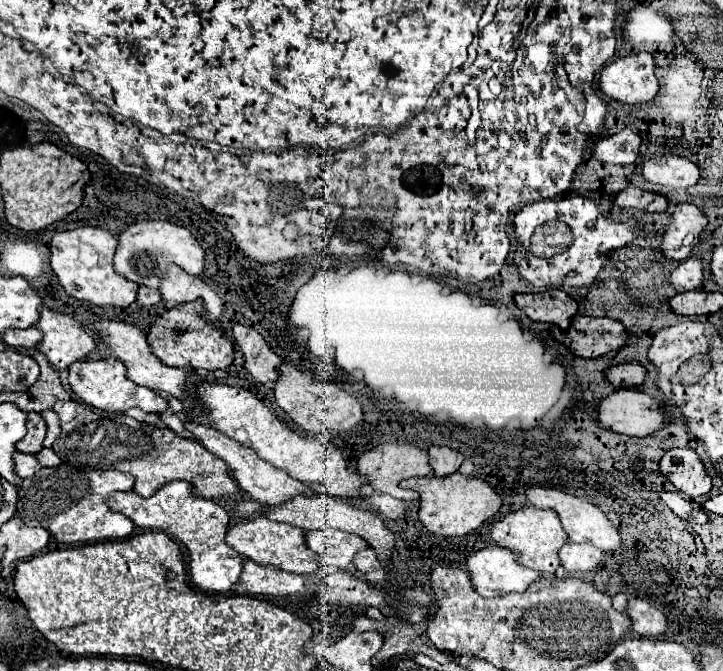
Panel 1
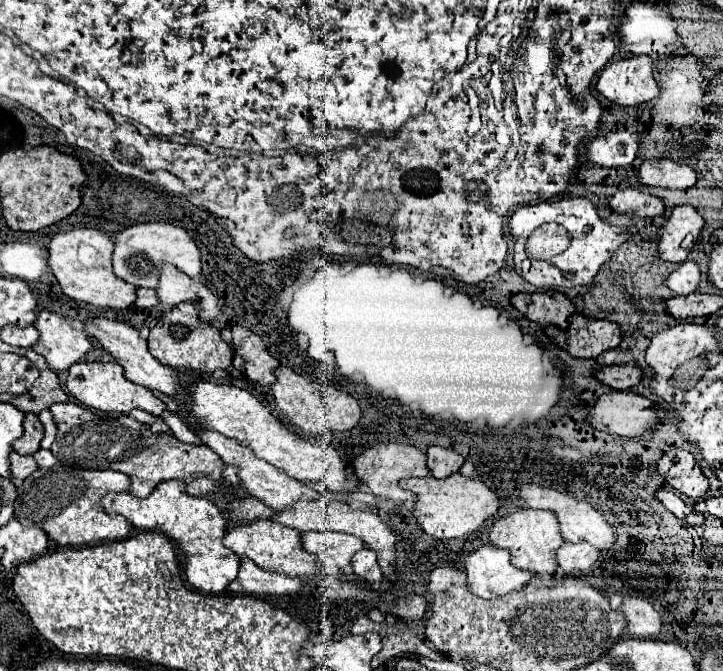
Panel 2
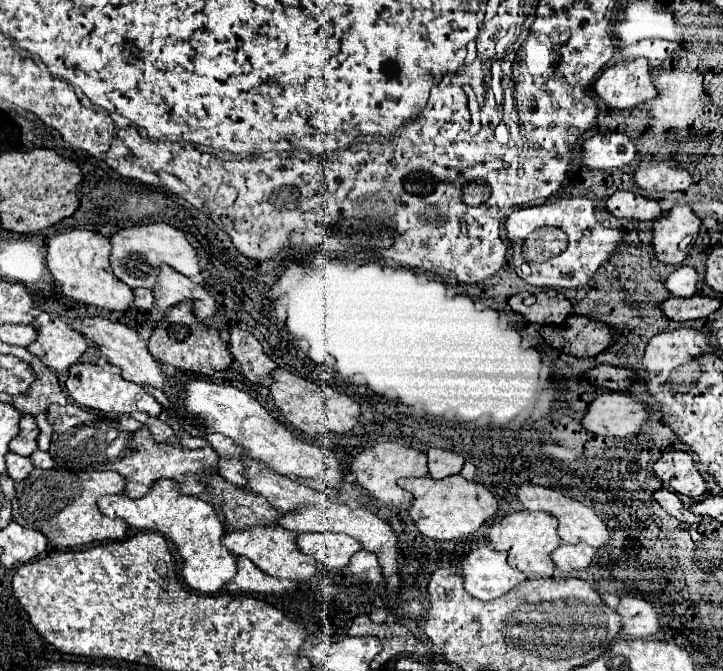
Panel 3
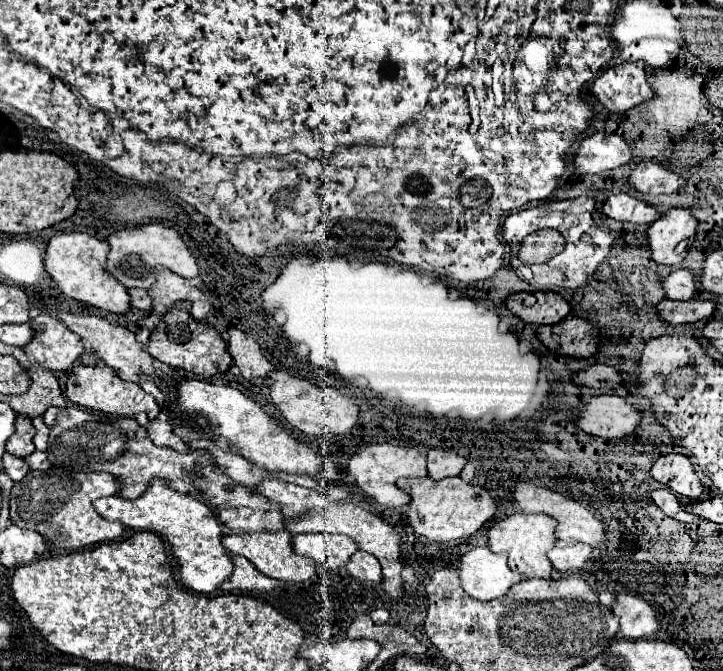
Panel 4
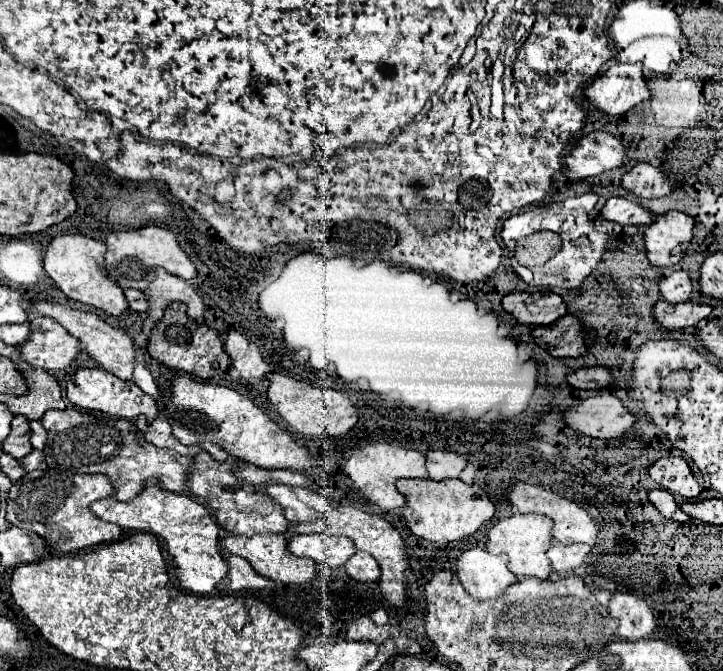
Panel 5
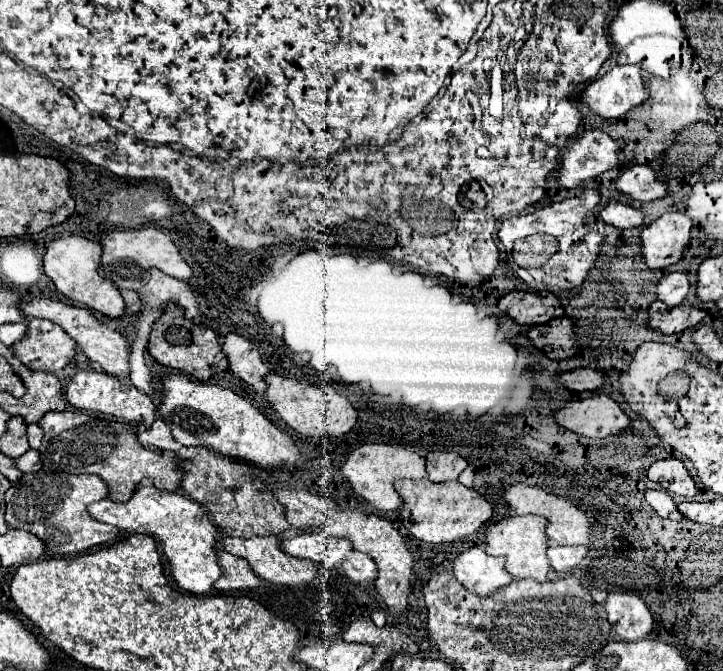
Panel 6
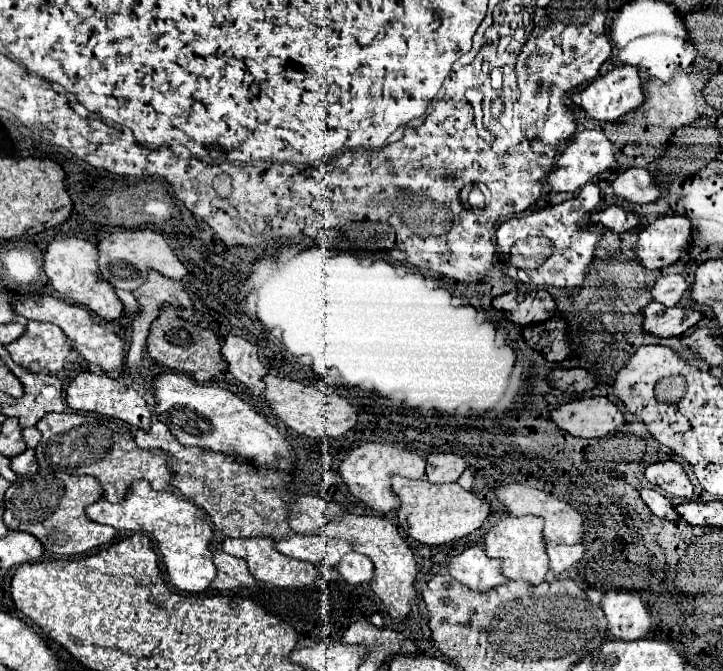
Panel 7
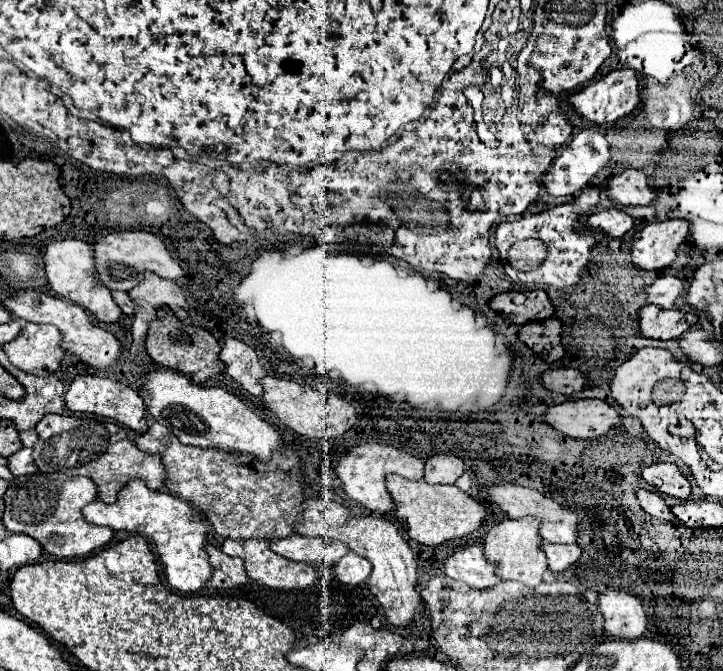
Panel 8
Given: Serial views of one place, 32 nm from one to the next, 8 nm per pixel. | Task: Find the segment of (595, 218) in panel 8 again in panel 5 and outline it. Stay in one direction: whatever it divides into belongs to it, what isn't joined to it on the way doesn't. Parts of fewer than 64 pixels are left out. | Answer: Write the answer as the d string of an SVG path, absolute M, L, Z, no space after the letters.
M610 196L608 202L604 204L604 208L600 210L600 214L606 220L618 222L622 226L626 226L626 224L650 224L652 220L658 218L652 210L646 210L642 204L638 204L636 200L632 200L628 196Z

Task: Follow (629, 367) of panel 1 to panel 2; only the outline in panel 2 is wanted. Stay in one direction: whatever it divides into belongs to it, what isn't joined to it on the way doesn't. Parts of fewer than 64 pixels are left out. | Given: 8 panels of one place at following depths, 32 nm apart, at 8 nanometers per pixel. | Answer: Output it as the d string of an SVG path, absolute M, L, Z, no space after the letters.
M624 364L624 366L604 366L598 372L598 378L614 388L614 390L630 390L636 384L640 384L642 380L642 370L638 366L632 364Z

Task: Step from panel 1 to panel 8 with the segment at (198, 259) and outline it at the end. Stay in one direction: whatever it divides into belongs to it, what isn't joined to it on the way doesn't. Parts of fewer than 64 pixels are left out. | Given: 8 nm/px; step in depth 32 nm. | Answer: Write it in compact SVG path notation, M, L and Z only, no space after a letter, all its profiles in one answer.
M146 230L112 232L94 244L94 252L96 252L98 278L110 290L132 290L148 270L168 280L178 280L184 274L178 260L164 246L164 240Z

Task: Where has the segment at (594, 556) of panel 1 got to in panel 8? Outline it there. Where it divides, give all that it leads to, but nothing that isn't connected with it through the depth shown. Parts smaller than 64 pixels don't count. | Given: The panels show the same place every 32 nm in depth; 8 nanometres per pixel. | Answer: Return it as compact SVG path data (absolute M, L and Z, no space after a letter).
M544 544L542 550L548 556L552 572L564 572L582 556L582 548L578 544Z

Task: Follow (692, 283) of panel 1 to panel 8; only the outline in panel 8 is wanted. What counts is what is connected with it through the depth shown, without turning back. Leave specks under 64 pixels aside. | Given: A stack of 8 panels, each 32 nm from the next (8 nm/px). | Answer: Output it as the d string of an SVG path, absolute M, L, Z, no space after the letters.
M658 276L652 286L646 288L648 292L648 302L658 304L660 308L672 308L674 302L682 296L684 292L684 280L678 276Z

